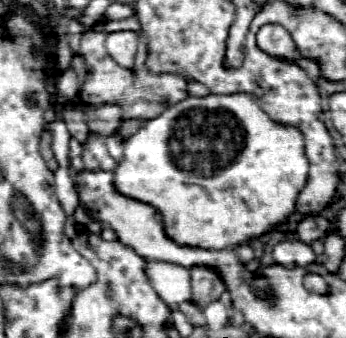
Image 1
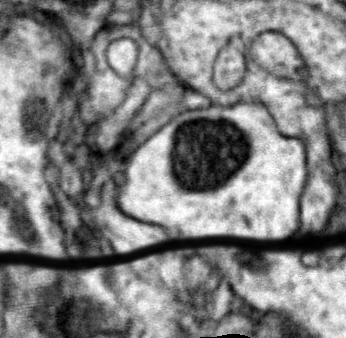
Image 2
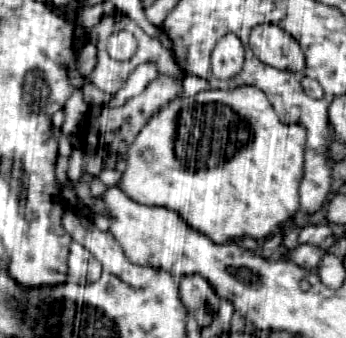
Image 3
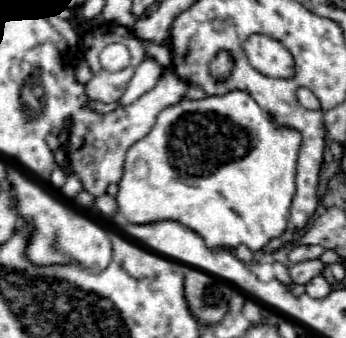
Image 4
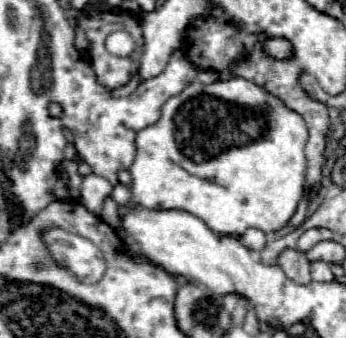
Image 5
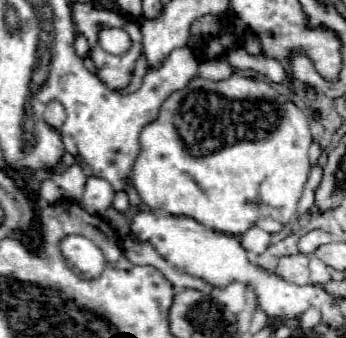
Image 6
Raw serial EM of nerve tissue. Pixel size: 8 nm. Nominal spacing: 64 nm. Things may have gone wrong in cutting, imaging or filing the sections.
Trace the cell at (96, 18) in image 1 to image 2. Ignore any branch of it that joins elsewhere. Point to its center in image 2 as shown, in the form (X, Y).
(101, 7)

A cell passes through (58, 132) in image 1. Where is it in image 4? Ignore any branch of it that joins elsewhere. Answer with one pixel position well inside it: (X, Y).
(72, 187)

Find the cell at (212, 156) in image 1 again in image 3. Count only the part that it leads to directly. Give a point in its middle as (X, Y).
(171, 164)

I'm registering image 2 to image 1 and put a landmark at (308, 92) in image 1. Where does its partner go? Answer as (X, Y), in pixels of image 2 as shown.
(308, 102)

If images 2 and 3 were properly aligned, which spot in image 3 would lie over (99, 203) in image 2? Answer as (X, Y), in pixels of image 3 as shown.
(98, 182)

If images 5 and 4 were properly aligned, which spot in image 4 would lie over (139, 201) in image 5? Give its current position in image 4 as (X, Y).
(129, 219)

